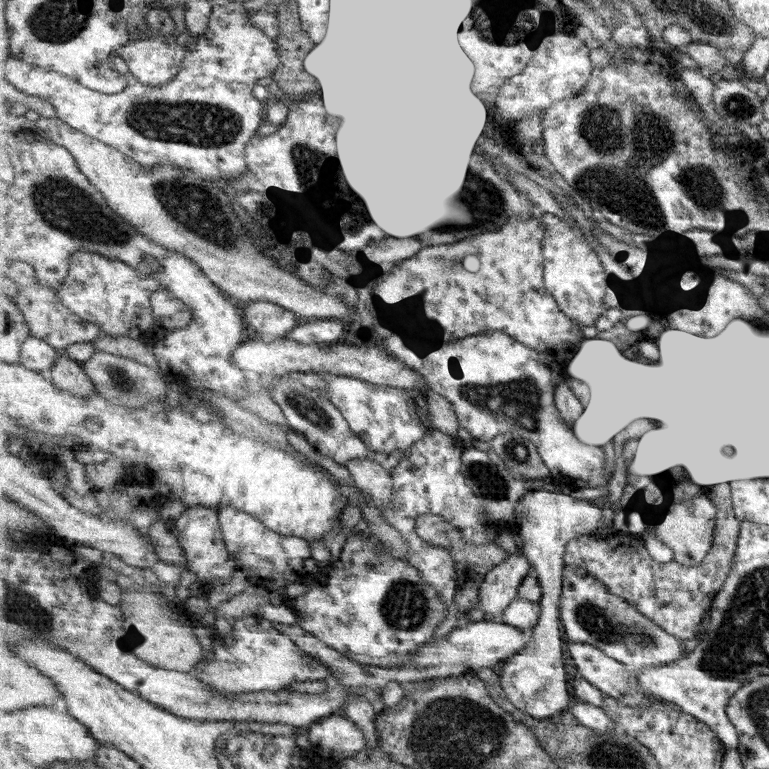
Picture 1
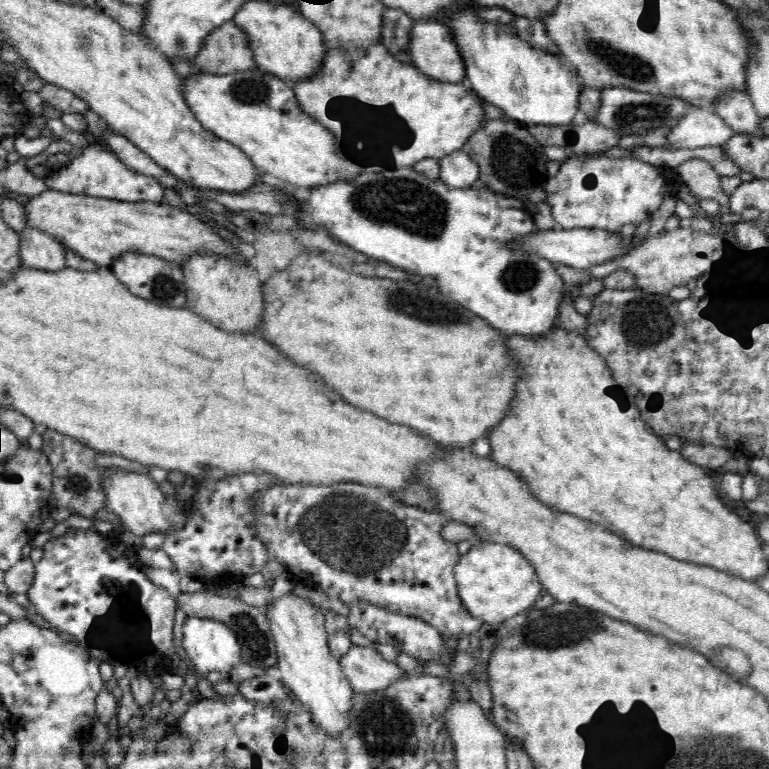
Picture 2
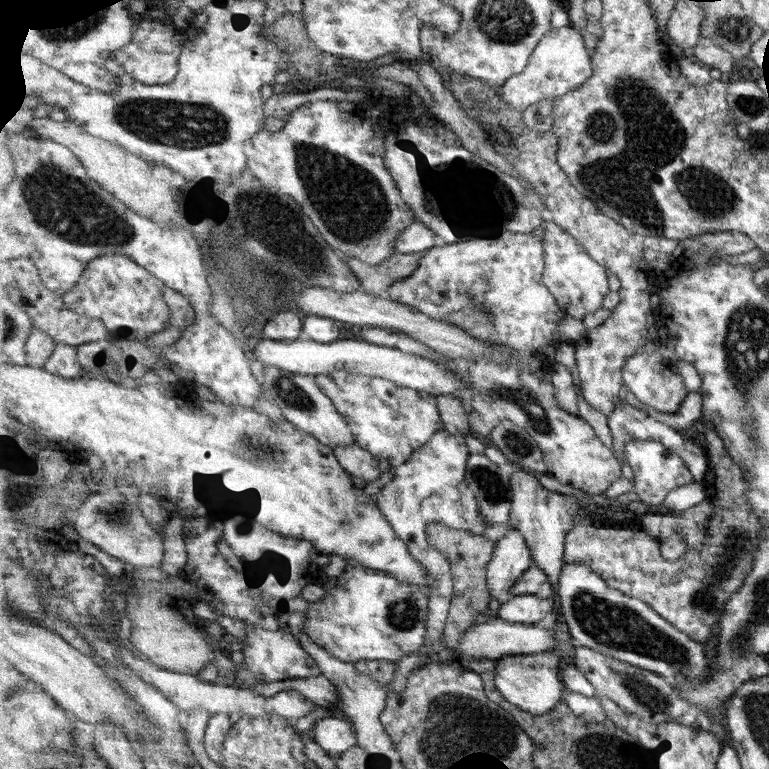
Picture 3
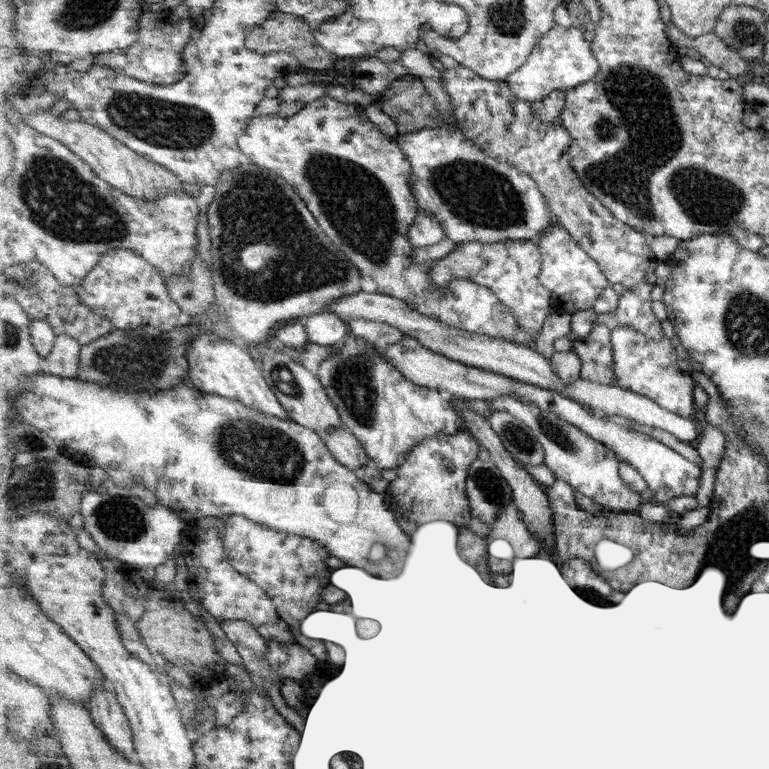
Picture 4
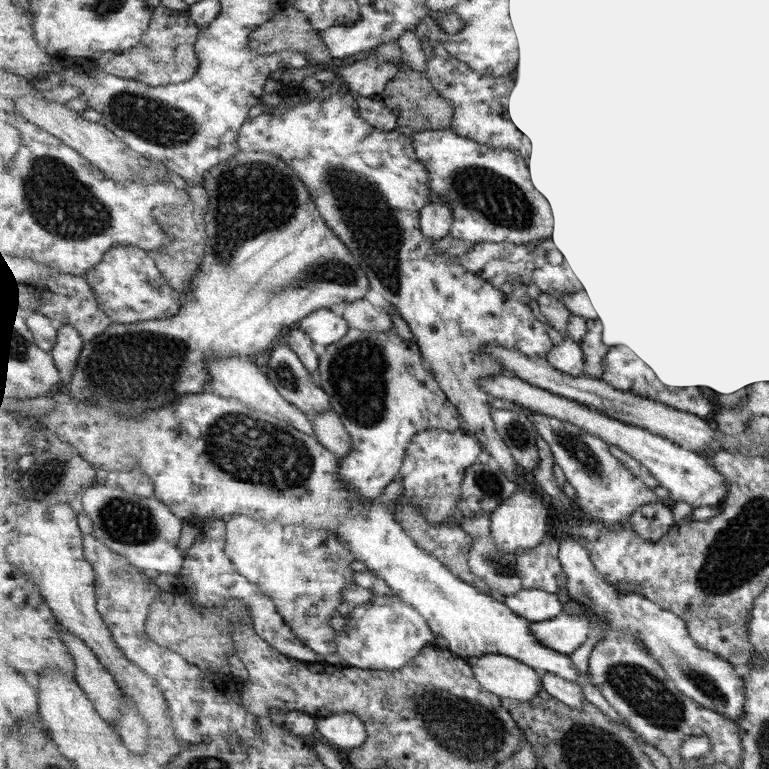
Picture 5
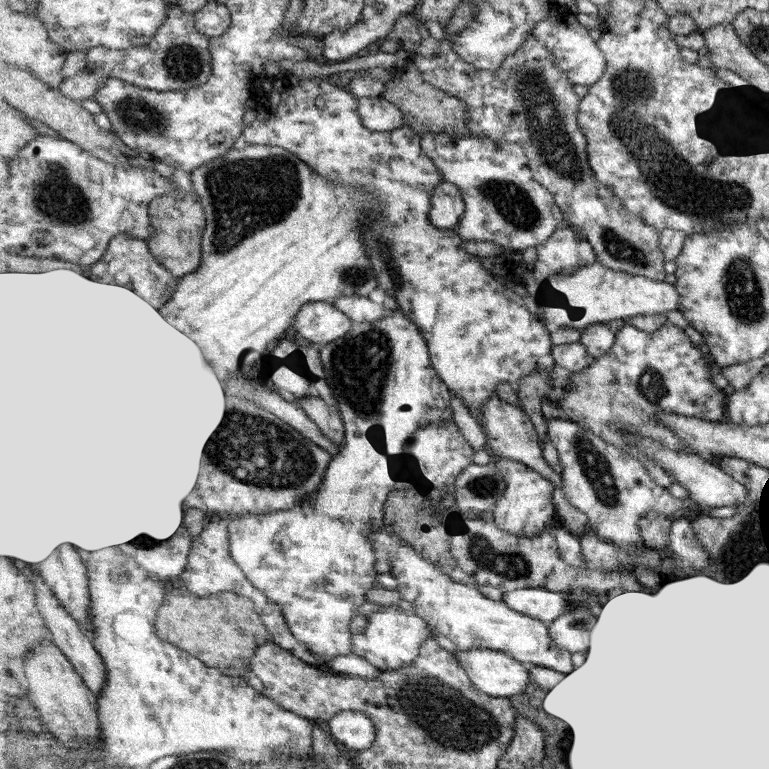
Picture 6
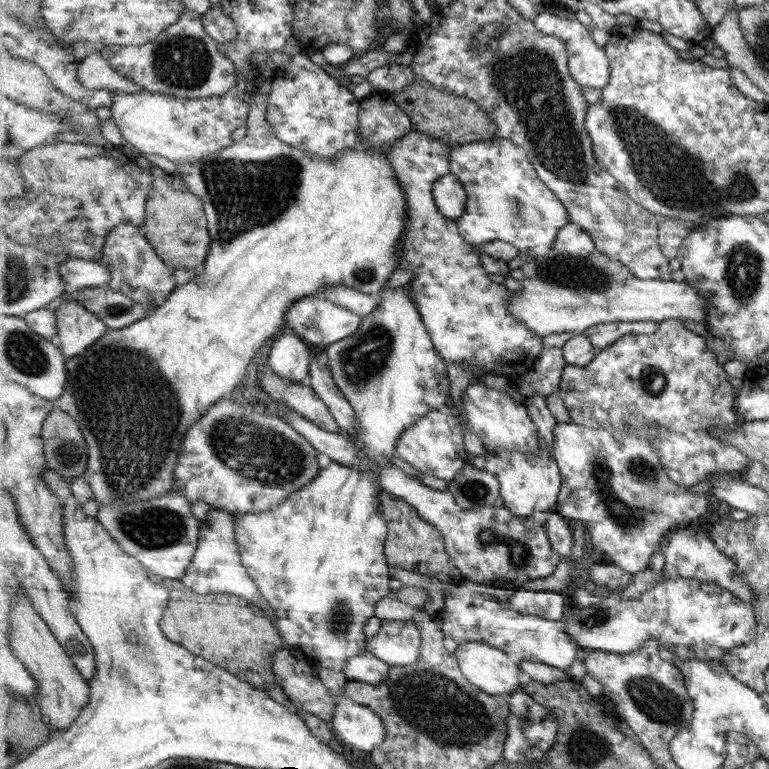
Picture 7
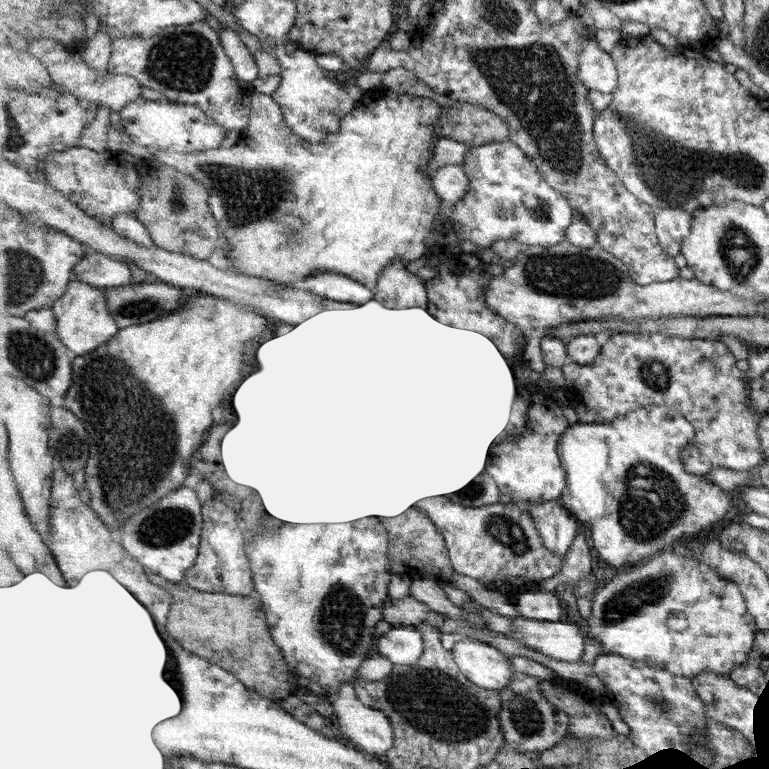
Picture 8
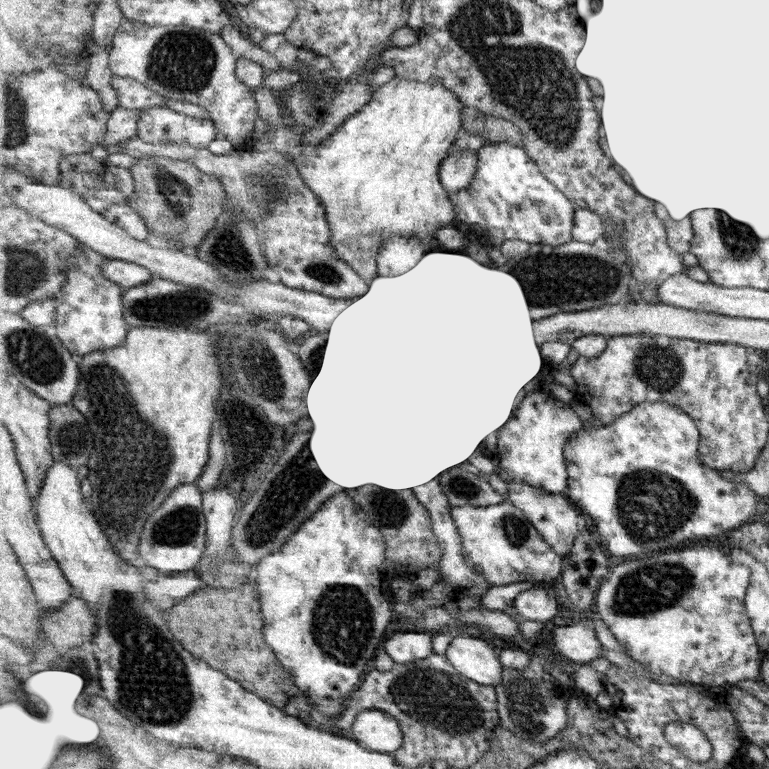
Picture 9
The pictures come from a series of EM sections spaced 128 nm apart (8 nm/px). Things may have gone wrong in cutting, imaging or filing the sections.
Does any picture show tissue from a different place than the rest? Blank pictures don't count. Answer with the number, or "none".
2

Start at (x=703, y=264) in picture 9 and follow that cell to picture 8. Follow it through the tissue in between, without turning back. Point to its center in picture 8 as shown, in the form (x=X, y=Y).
(x=736, y=248)

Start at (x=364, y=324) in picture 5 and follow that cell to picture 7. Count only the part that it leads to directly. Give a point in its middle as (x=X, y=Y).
(x=363, y=304)

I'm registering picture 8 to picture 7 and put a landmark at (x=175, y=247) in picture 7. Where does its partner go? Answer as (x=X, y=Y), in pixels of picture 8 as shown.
(x=175, y=247)

